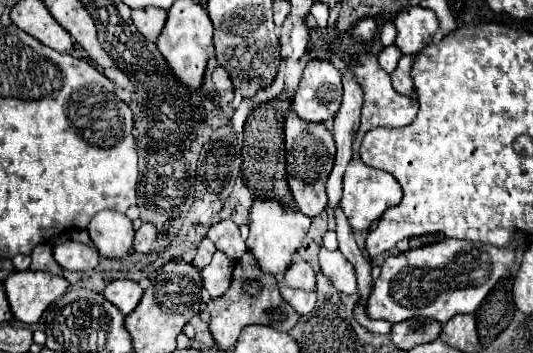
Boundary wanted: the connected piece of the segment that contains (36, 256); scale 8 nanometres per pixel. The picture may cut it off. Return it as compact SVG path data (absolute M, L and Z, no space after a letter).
M39 244L31 252L31 270L41 270L41 272L51 272L51 274L63 274L63 268L55 262L53 250L49 244Z

